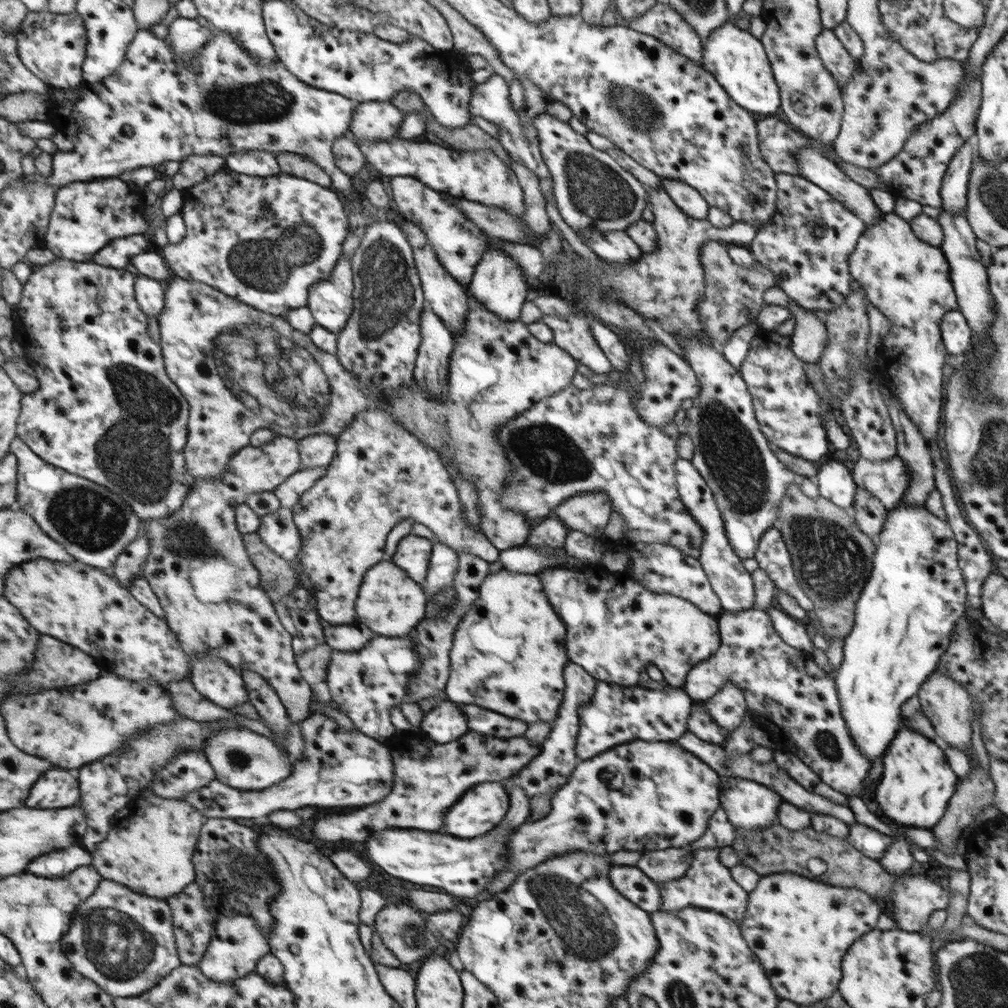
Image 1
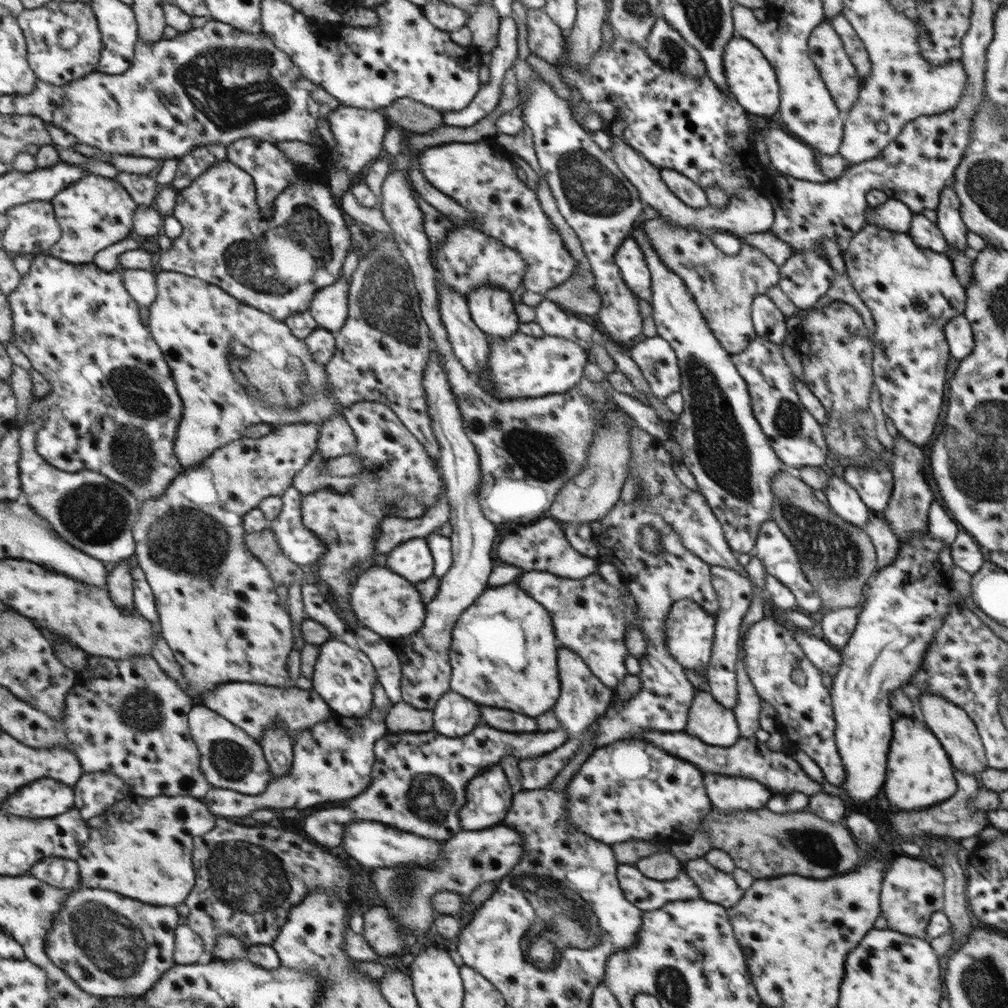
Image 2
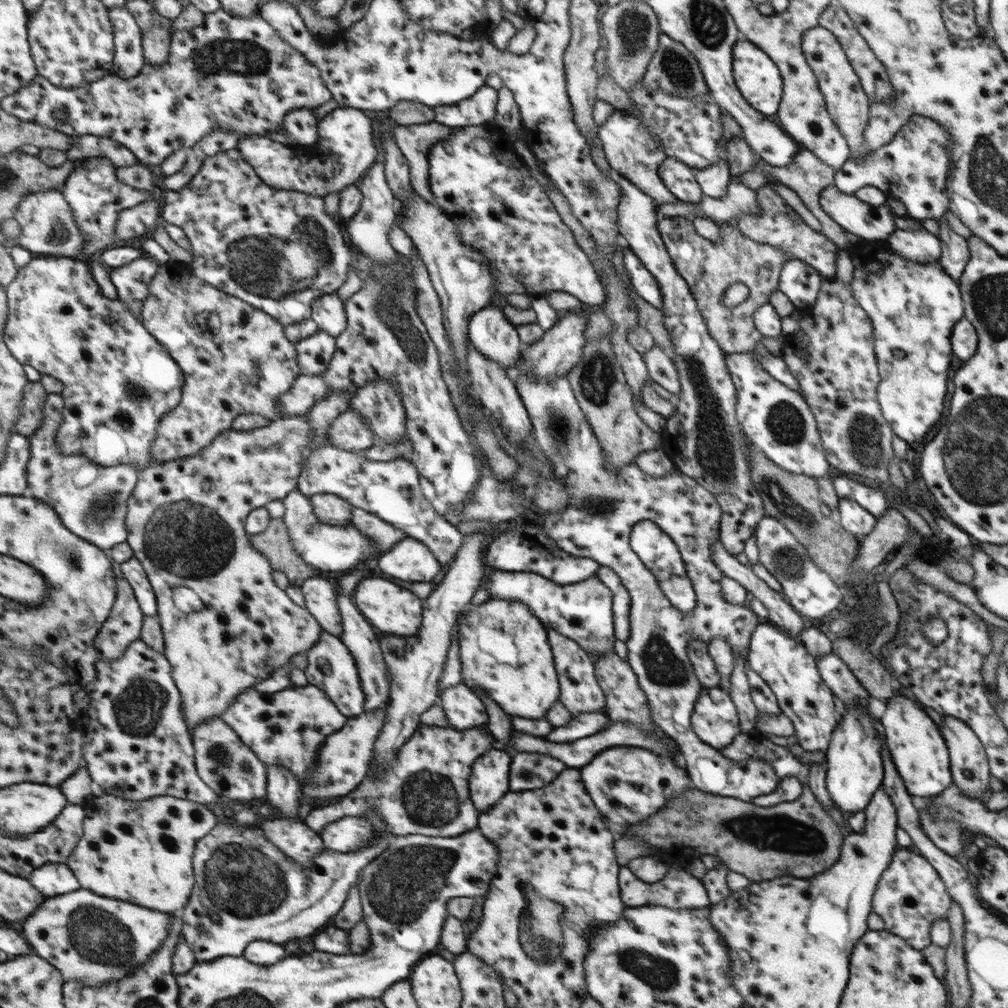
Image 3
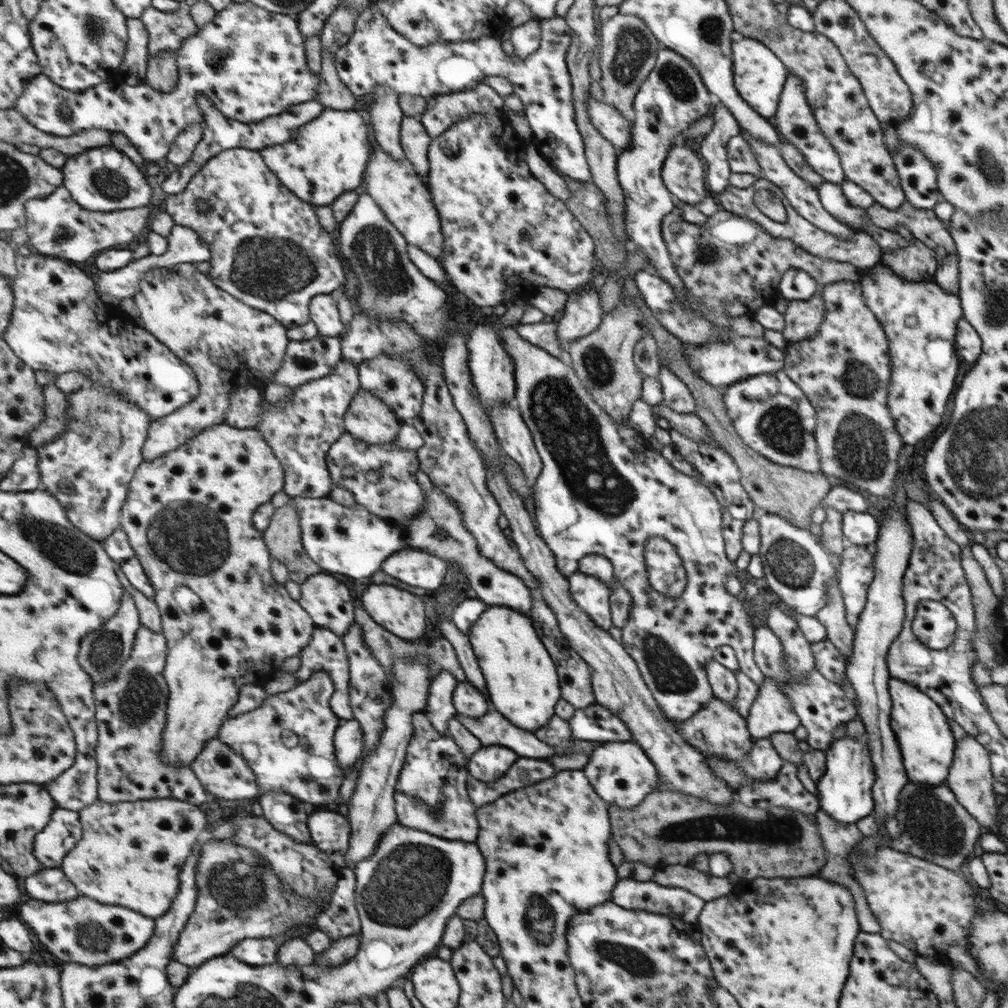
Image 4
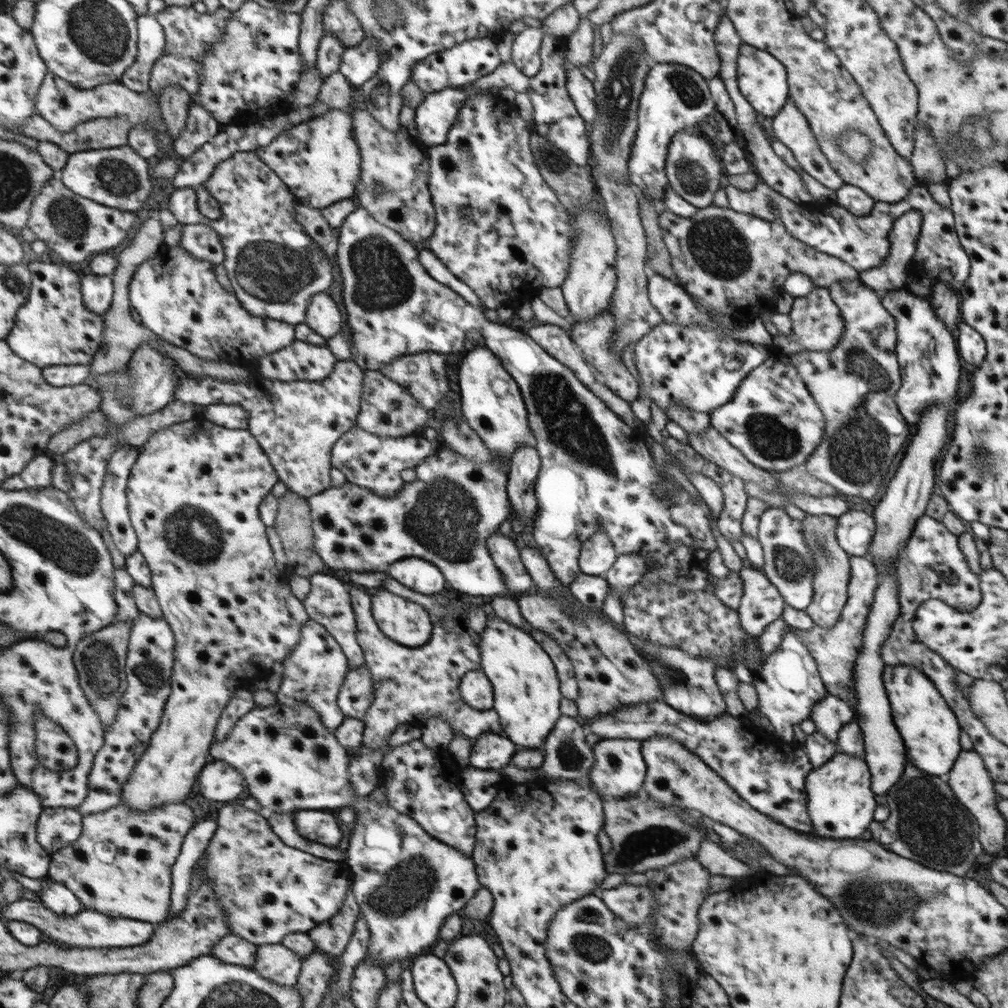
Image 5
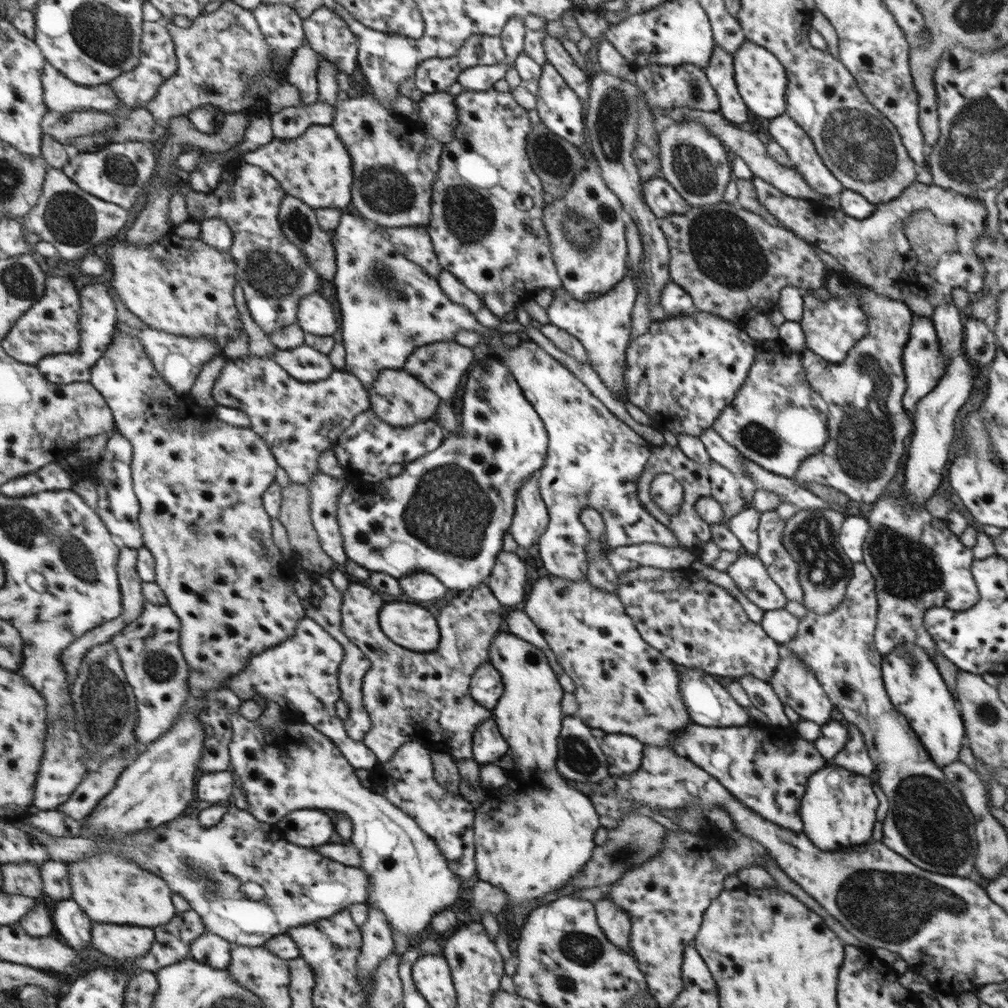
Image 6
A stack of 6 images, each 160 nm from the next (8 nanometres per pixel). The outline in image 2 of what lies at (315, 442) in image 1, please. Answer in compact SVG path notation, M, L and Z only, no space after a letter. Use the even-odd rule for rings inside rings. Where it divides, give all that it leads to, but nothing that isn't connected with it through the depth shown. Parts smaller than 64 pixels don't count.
M343 415L325 421L321 427L318 452L327 460L348 455L356 450L357 435Z

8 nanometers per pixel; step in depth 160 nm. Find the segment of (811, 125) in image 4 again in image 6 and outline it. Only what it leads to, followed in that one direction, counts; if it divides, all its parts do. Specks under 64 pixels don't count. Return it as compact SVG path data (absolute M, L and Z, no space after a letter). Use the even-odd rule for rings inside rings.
M785 112L780 114L779 117L769 119L767 124L767 132L771 136L771 140L775 141L786 152L787 158L793 163L795 169L805 182L809 184L809 188L813 188L815 192L822 196L829 197L839 196L840 192L844 189L841 183L829 172L829 169L822 163L820 156L814 149L812 140L804 129Z

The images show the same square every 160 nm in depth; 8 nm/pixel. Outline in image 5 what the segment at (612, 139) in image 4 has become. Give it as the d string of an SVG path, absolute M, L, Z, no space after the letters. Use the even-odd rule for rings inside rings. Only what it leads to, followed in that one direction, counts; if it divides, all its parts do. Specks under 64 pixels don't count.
M565 58L565 69L567 69L567 91L569 98L575 103L576 110L587 124L596 120L596 93L592 82L586 79L582 72L570 64Z

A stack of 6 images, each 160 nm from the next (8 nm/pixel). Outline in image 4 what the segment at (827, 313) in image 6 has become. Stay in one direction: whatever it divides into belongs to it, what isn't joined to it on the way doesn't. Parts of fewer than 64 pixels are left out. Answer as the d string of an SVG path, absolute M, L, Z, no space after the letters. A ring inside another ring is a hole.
M819 290L807 300L788 301L781 331L786 343L797 343L815 337L824 320L825 305Z

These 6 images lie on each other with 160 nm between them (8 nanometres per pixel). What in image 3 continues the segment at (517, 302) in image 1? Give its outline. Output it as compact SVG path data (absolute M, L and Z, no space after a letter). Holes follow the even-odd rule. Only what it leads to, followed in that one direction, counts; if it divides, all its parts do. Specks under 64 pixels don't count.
M488 304L472 314L468 322L469 343L485 358L510 371L520 357L516 327L503 317L501 309Z

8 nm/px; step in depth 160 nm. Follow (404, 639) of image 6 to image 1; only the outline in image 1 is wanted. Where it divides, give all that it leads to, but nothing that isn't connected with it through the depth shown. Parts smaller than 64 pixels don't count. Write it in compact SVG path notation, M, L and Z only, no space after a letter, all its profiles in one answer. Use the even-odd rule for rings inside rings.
M390 560L373 565L368 570L360 590L361 596L356 600L358 619L363 620L375 636L406 636L424 618L426 596L423 596L423 587L409 580L405 571Z

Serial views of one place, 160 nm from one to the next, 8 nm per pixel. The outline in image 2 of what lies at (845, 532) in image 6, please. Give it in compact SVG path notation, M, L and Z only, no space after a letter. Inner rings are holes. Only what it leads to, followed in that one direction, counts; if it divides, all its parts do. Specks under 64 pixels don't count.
M835 475L828 476L823 493L833 513L840 515L845 522L857 527L862 527L867 522L869 509L860 501L855 490L842 478Z

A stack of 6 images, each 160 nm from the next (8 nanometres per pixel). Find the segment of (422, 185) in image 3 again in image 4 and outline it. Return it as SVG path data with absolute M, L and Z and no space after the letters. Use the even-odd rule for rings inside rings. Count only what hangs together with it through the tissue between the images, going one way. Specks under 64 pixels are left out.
M403 116L400 122L400 146L404 151L404 158L412 163L416 174L425 179L428 173L428 158L426 150L431 142L418 118Z

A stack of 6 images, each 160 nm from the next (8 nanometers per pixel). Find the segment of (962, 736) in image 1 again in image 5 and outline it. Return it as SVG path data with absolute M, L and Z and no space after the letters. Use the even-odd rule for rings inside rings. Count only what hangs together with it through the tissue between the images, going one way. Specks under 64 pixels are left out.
M973 750L962 751L956 759L956 763L949 772L945 781L951 787L951 791L959 799L960 803L972 814L979 824L978 839L985 852L990 855L997 855L1003 848L1005 842L1005 822L995 810L995 792L993 792L992 777L987 774L981 758Z

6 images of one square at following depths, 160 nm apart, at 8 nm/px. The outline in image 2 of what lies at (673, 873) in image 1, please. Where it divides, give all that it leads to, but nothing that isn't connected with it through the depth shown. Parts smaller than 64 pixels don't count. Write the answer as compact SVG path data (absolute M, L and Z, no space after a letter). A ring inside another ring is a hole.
M665 851L641 858L633 866L647 878L664 881L675 878L679 871L683 871L684 862Z

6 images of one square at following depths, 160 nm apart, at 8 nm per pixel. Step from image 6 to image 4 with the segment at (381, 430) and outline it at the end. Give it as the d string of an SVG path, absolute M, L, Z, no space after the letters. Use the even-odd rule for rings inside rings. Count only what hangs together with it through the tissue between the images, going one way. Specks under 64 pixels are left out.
M347 432L329 450L327 459L333 480L333 489L341 486L341 488L353 492L358 504L366 506L371 514L380 516L393 524L402 525L408 523L408 520L422 509L424 493L419 489L414 479L414 472L418 469L416 450L400 448L393 443L370 445Z

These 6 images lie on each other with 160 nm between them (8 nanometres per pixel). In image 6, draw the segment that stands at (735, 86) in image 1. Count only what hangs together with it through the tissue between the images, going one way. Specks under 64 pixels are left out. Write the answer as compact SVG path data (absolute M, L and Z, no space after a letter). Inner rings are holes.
M744 39L732 54L732 69L737 92L749 112L768 120L784 113L786 76L784 68L772 51Z

